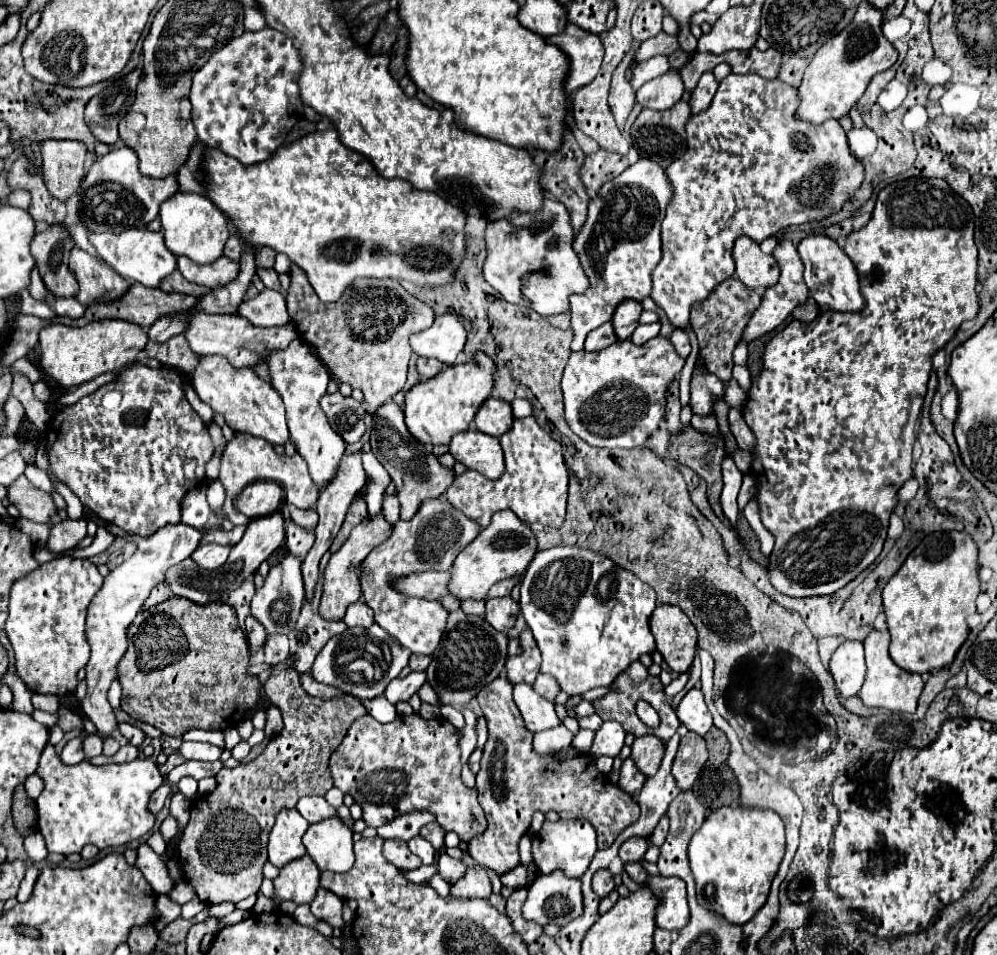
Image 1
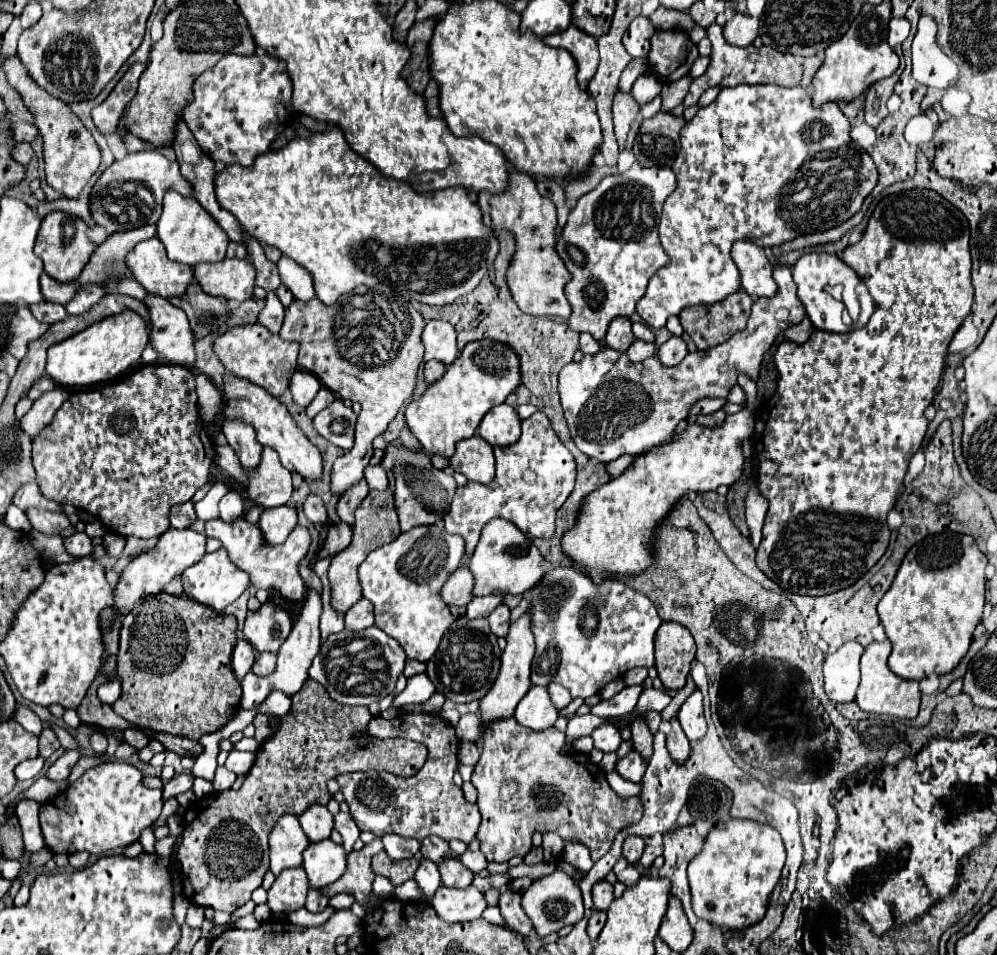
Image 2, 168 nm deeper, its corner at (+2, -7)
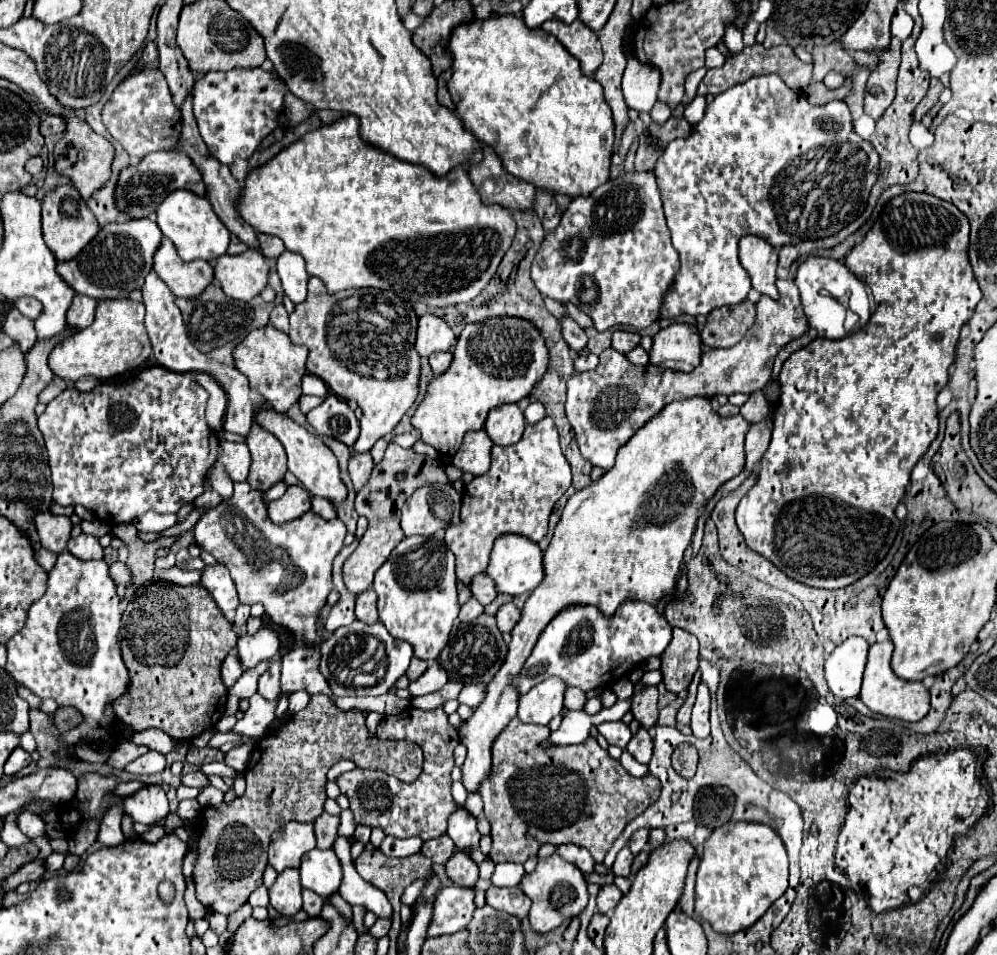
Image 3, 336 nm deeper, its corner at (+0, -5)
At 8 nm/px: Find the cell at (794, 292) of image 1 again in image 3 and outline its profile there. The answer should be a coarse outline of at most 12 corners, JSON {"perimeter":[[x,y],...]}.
{"perimeter":[[795,282],[761,296],[731,348],[693,372],[635,366],[613,348],[567,380],[583,458],[617,450],[671,402],[751,394],[807,330]]}

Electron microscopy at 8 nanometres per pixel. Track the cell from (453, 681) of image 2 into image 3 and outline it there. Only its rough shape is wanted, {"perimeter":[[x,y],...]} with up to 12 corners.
{"perimeter":[[495,618],[457,622],[439,654],[449,680],[489,684],[507,656]]}

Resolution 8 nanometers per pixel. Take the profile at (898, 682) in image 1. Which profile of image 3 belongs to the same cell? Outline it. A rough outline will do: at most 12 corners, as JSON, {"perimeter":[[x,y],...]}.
{"perimeter":[[893,642],[869,648],[859,698],[869,710],[917,722],[929,690],[895,676]]}

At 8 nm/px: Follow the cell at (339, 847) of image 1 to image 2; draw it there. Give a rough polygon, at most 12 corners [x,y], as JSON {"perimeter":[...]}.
{"perimeter":[[323,840],[303,852],[311,888],[325,888],[345,872],[343,846]]}

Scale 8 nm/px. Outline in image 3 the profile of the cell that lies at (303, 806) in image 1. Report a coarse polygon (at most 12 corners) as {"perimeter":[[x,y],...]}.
{"perimeter":[[323,812],[313,828],[317,848],[331,848],[337,838],[339,816]]}

